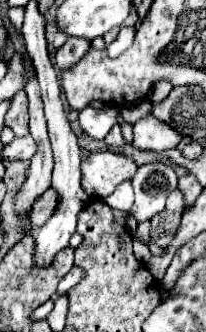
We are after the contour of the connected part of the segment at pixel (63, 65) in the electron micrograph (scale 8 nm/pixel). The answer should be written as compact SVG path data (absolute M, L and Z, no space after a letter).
M67 38L65 46L57 50L57 66L61 70L69 70L73 64L77 64L77 60L81 60L81 56L85 56L89 48L91 42L85 38Z

